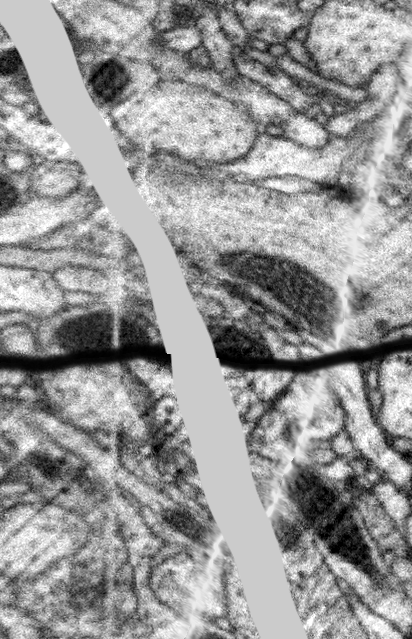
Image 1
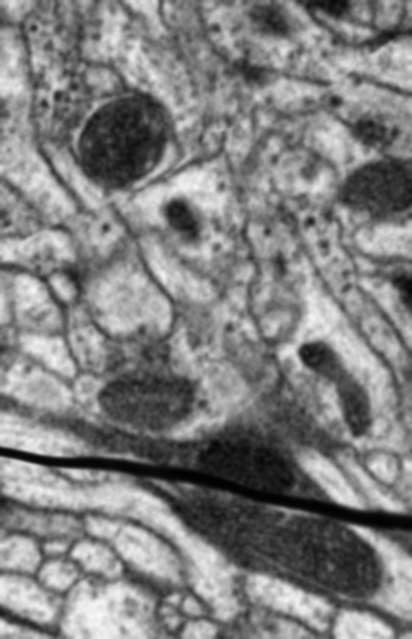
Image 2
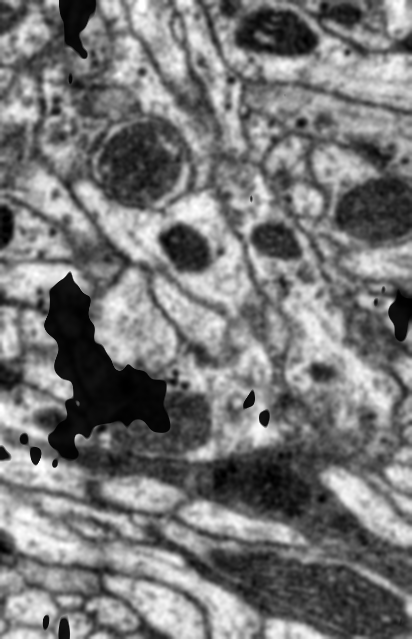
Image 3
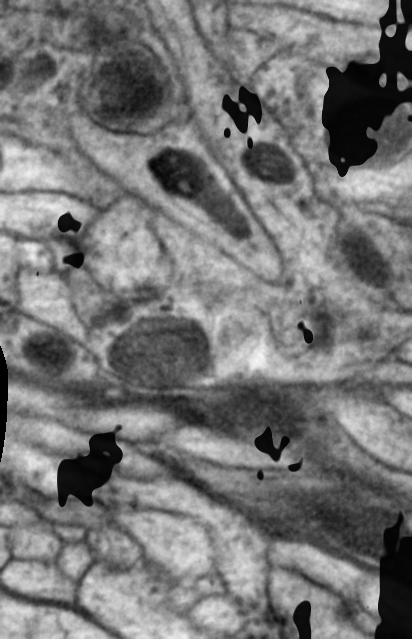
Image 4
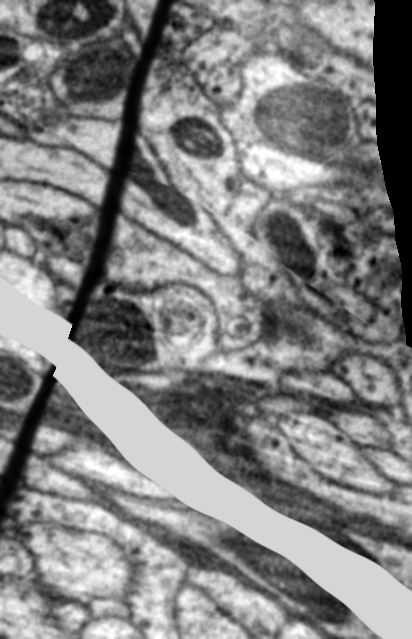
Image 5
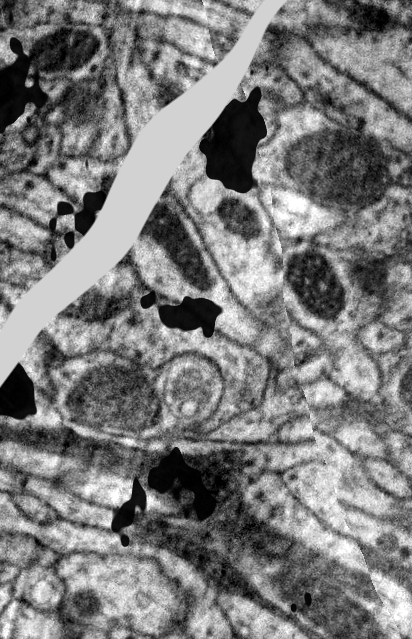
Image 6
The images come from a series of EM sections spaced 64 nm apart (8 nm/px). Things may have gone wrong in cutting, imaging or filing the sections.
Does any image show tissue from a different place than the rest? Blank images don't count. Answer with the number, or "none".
1

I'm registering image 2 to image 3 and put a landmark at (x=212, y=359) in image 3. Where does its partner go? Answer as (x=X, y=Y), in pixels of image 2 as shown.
(x=204, y=336)

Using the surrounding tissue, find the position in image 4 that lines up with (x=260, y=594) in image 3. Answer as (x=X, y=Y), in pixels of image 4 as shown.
(x=261, y=518)

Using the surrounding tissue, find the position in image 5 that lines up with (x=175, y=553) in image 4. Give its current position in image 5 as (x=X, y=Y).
(x=76, y=568)

